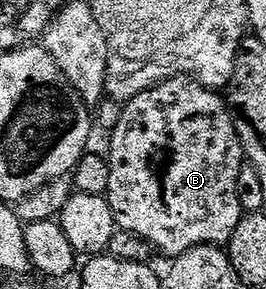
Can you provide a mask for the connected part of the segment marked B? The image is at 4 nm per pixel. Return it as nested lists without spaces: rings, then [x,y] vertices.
[[[171,76],[161,84],[154,85],[150,90],[138,94],[134,99],[123,105],[124,113],[112,132],[112,145],[106,151],[106,159],[109,166],[109,188],[106,193],[108,205],[112,207],[112,213],[117,225],[144,240],[149,240],[160,252],[165,252],[168,258],[175,258],[190,251],[191,248],[204,245],[224,246],[229,243],[232,235],[238,230],[240,221],[246,215],[246,208],[240,205],[240,171],[246,168],[244,148],[240,145],[240,135],[236,132],[236,122],[225,97],[219,91],[213,90],[198,83],[193,76]]]

